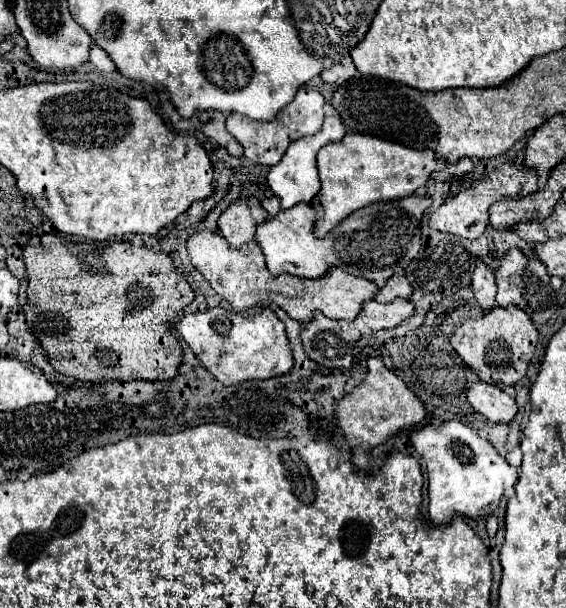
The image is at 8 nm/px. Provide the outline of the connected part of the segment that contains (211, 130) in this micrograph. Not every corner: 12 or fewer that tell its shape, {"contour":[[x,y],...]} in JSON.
{"contour":[[213,110],[201,126],[229,154],[243,156],[241,144],[225,130],[225,114]]}

